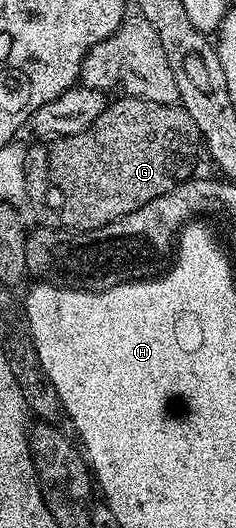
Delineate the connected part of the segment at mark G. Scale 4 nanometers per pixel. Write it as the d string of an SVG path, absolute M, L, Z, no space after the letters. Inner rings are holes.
M118 97L115 103L111 102L107 106L88 130L63 139L48 139L35 142L35 144L35 147L31 146L26 153L26 197L28 207L34 210L34 215L38 218L37 222L48 227L63 227L65 231L95 231L144 205L148 205L148 201L168 193L178 183L185 183L195 174L194 166L198 163L198 147L200 151L203 141L202 134L196 129L196 121L192 121L192 117L180 105ZM110 159L114 159L114 175L110 175Z

